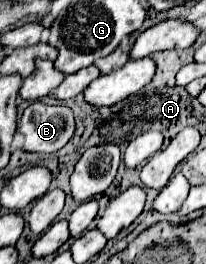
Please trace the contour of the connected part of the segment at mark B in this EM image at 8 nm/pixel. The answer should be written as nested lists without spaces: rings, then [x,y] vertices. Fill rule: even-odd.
[[[31,103],[19,121],[19,133],[25,137],[23,151],[57,153],[73,137],[73,111],[65,105]]]

